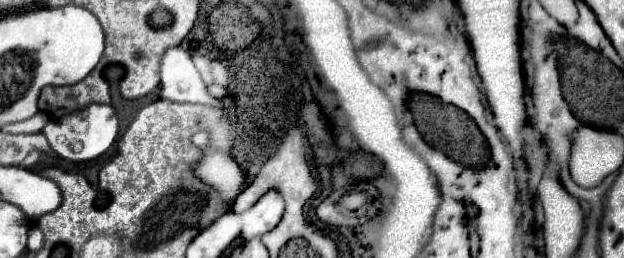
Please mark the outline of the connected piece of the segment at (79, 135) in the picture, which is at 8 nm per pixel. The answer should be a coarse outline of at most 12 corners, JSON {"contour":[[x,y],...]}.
{"contour":[[92,104],[44,126],[68,162],[102,156],[118,136],[112,106]]}

